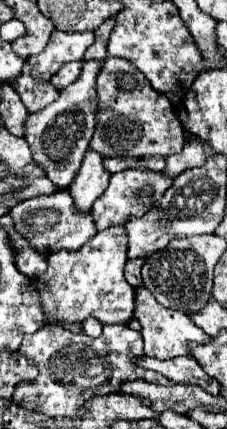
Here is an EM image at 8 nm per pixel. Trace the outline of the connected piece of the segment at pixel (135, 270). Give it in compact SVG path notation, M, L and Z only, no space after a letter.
M129 259L125 265L125 279L131 287L139 287L141 285L141 267L143 267L145 259Z

